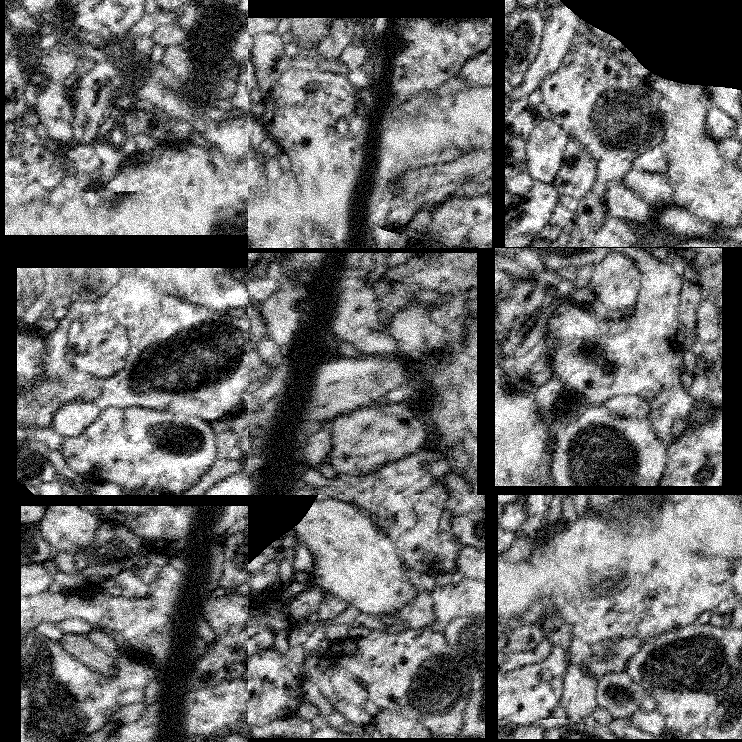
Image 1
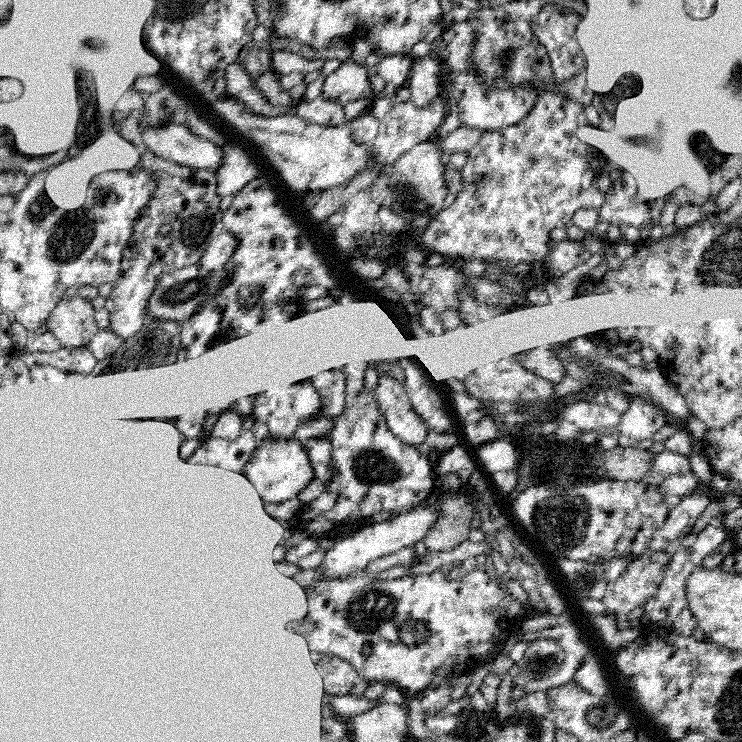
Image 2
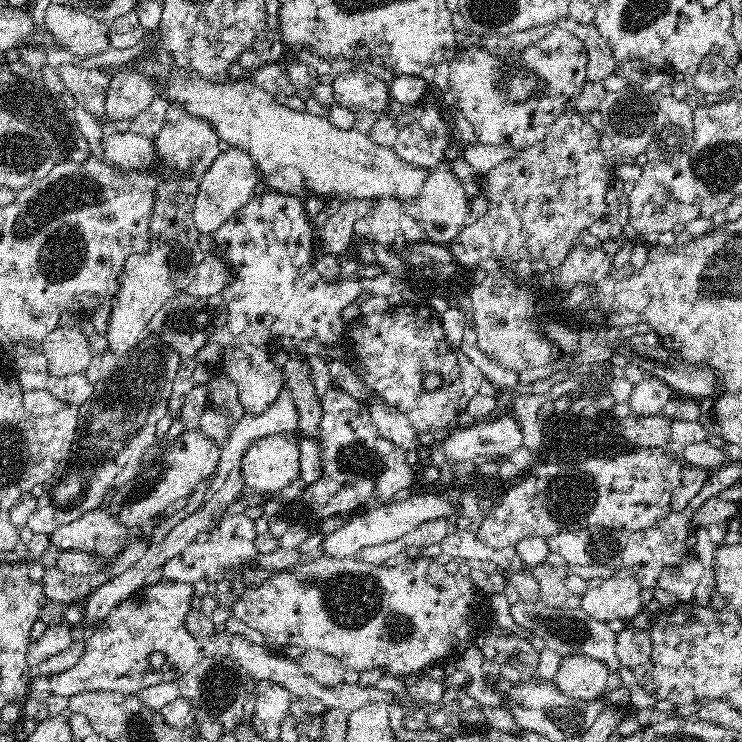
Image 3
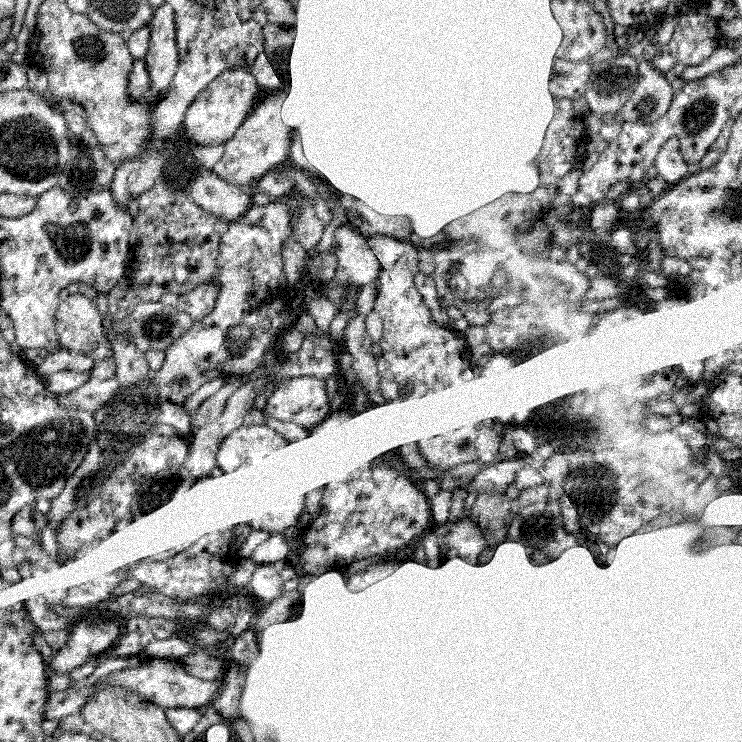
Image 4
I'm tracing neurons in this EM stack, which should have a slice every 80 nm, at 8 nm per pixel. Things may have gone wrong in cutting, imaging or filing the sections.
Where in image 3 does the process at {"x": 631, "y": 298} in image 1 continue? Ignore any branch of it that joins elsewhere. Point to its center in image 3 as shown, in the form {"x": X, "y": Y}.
{"x": 68, "y": 353}

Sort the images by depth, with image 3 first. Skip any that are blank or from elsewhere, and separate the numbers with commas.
3, 2, 4, 1

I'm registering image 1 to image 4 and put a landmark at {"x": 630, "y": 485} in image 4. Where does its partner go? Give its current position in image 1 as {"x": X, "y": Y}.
{"x": 401, "y": 678}

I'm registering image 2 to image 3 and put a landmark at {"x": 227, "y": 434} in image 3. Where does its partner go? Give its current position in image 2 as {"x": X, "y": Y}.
{"x": 245, "y": 447}

